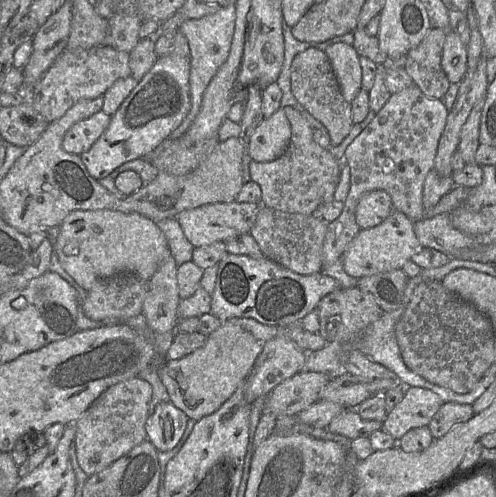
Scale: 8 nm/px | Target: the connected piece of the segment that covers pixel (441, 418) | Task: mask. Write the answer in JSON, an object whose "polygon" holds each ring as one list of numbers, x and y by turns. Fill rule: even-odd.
{"polygon":[[447,402,439,408,427,427,435,441,442,438,455,426,470,420,474,415,470,404]]}

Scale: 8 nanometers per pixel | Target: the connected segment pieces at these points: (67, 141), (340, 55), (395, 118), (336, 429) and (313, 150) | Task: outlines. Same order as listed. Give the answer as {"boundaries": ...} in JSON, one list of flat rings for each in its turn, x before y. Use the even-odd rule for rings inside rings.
{"boundaries":[[[100,110,91,117,75,123,65,134,62,147,67,153,87,152,107,129,111,116]],[[337,42,325,49,344,99,351,103,361,89,359,55,352,45]],[[414,84,391,94,371,122,349,144,343,162,350,167,350,190,341,214,328,223,322,247,322,269,341,259,350,242,361,230,356,221,356,207,367,192,384,190,390,194,394,209,413,221,424,217,424,182,434,167,448,111,441,99,426,96]],[[345,409,327,426,329,432,342,435,350,440,369,437,373,432,382,429,383,422,364,420,354,409]],[[291,106,283,108,291,126,291,138,285,152,277,159,271,162,256,162,252,160,249,164,250,179,256,182,261,189,261,204,275,210,312,214,323,203,333,200,334,192,339,182,341,173,340,160,336,159,331,152,321,147,313,139,313,127,300,114,300,112]]]}

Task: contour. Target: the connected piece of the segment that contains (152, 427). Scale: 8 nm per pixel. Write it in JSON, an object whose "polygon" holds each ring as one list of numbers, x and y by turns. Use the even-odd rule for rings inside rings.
{"polygon":[[162,402,155,407,146,421,146,439,157,451,169,451,181,439,188,419,187,415,172,402]]}

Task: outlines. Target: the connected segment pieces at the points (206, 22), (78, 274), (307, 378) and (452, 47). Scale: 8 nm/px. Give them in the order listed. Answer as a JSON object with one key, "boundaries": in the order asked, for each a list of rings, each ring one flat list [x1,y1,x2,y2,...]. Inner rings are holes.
{"boundaries":[[[236,3,221,7,215,14,198,19,188,19,182,23,179,31,187,38,190,49,191,68,189,81,191,108,182,123,167,139,159,144,147,157,141,158,152,161,152,159,157,157,173,140,181,138,195,120,200,111,205,90,219,68,228,58,234,33,235,19]],[[74,210,56,231,49,231,61,267,89,290,98,280,121,273,148,281,168,253,167,239,155,222,138,213,116,210]],[[302,370,268,393,263,412,277,418,297,415,320,399,320,392,330,379,330,376,321,372]],[[449,31,442,49,441,65,450,83,460,83,463,79,467,70,467,56,467,46,455,31]]]}

